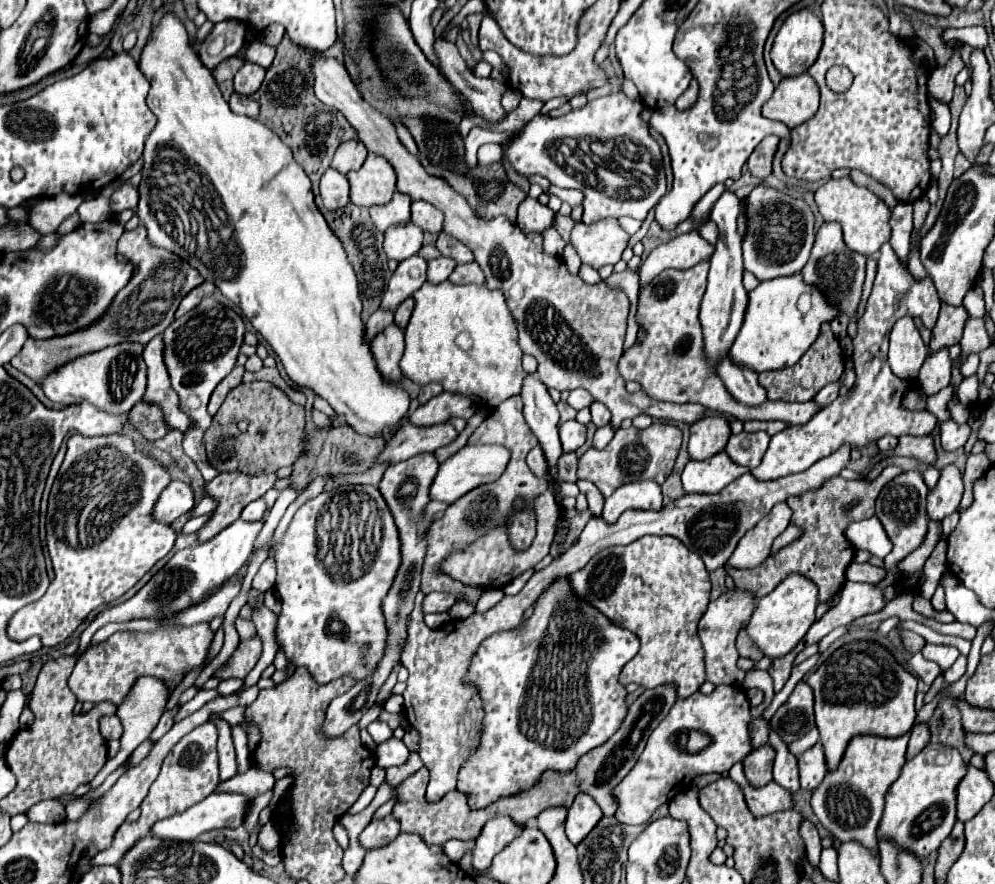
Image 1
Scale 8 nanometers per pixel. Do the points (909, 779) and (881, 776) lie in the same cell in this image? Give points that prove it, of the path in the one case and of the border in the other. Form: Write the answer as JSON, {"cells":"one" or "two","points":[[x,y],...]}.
{"cells":"two","points":[[879,841],[877,841],[876,832],[882,819],[886,792],[897,780],[907,760]]}

